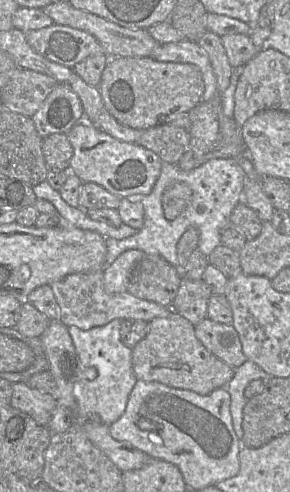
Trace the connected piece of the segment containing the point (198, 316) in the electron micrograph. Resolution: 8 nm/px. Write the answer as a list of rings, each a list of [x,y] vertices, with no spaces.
[[[182,277],[171,308],[196,325],[207,318],[208,301],[212,294],[210,287],[202,279],[192,281]]]

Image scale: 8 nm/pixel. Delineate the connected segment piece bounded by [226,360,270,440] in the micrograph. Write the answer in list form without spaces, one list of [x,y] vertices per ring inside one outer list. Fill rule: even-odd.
[[[247,360],[235,369],[235,374],[227,384],[226,389],[231,397],[230,413],[232,424],[237,437],[243,437],[243,410],[247,403],[244,391],[253,380],[262,379],[266,381],[270,376],[254,362]]]

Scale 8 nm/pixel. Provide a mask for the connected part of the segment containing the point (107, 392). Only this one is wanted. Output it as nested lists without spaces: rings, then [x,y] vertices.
[[[113,319],[105,325],[95,326],[87,330],[76,326],[68,326],[69,335],[73,341],[75,351],[83,368],[95,368],[97,377],[94,380],[79,379],[73,387],[73,394],[76,400],[76,421],[86,421],[86,416],[96,413],[104,424],[111,425],[124,413],[129,395],[137,382],[132,367],[132,349],[125,346],[120,338],[121,319]]]

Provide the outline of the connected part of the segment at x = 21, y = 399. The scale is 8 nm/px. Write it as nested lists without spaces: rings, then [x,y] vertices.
[[[18,382],[13,384],[10,405],[31,416],[40,426],[47,427],[56,408],[56,400],[49,393]]]

